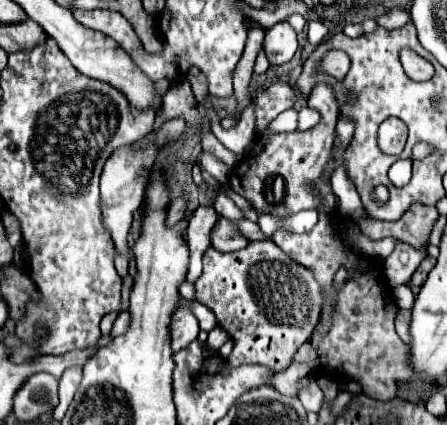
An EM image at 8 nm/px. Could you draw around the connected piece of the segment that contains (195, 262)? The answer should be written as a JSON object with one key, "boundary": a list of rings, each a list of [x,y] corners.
{"boundary":[[[199,206],[191,218],[189,218],[189,226],[187,226],[187,234],[189,234],[189,272],[187,272],[187,280],[195,282],[197,276],[201,276],[203,270],[202,257],[203,252],[209,247],[209,232],[217,222],[217,212],[213,206]]]}

